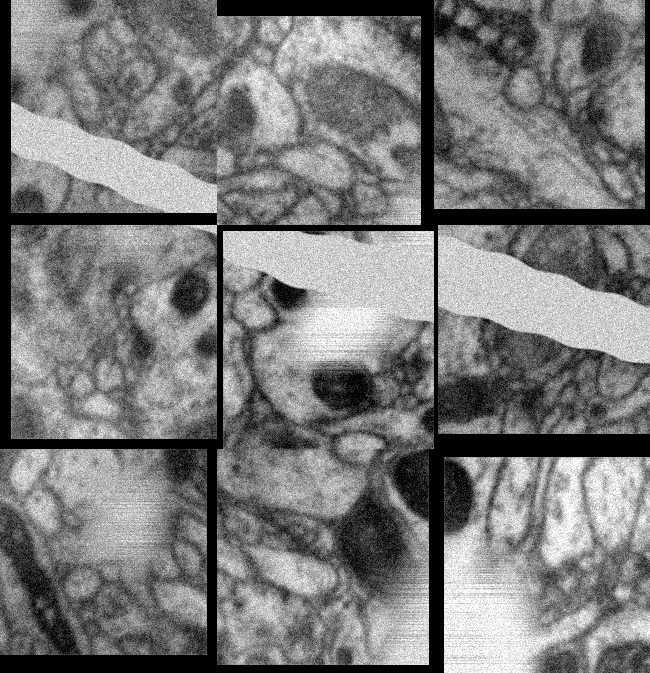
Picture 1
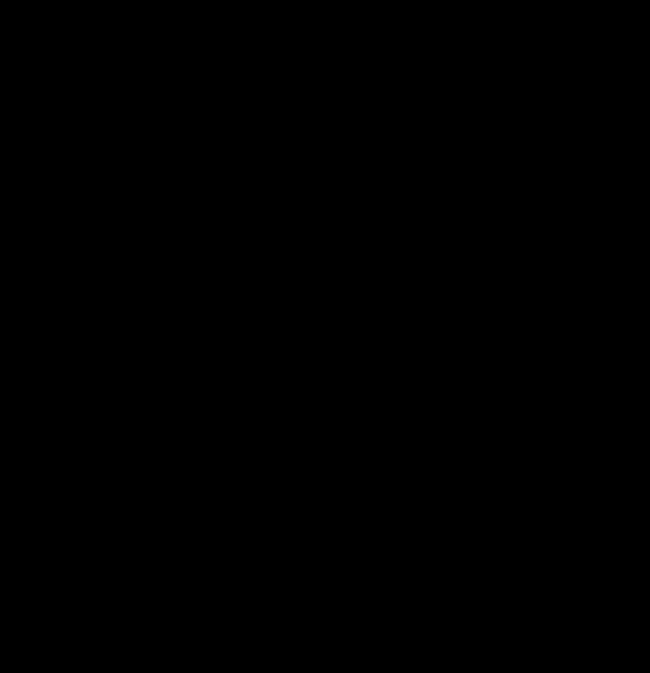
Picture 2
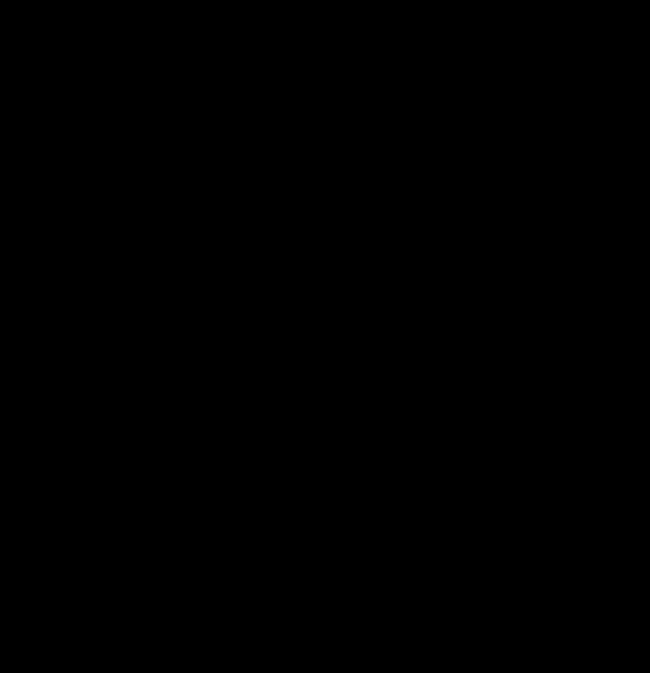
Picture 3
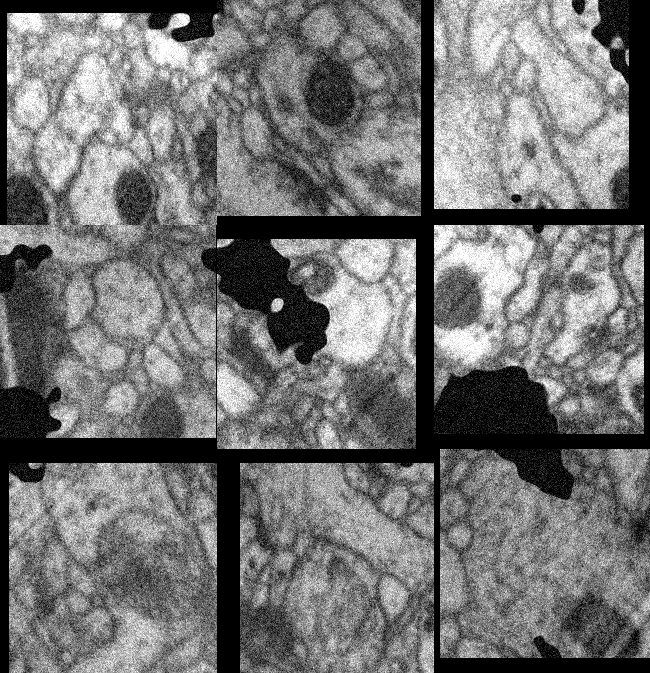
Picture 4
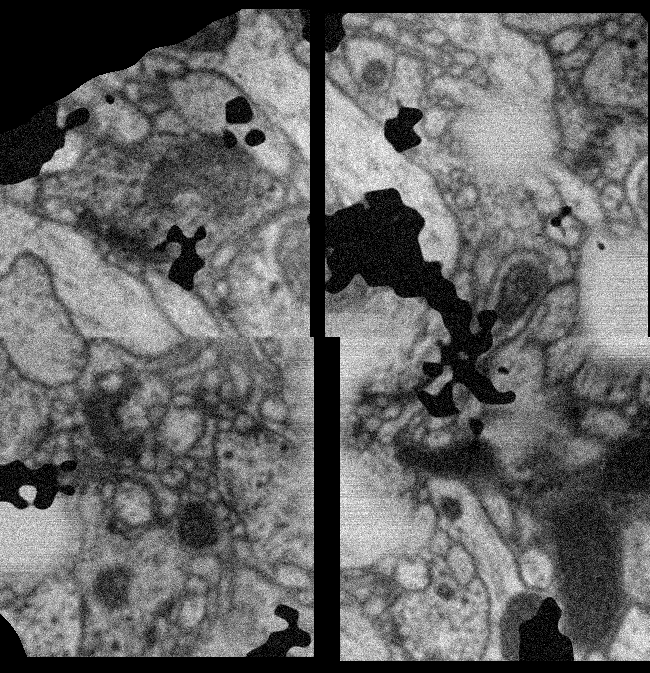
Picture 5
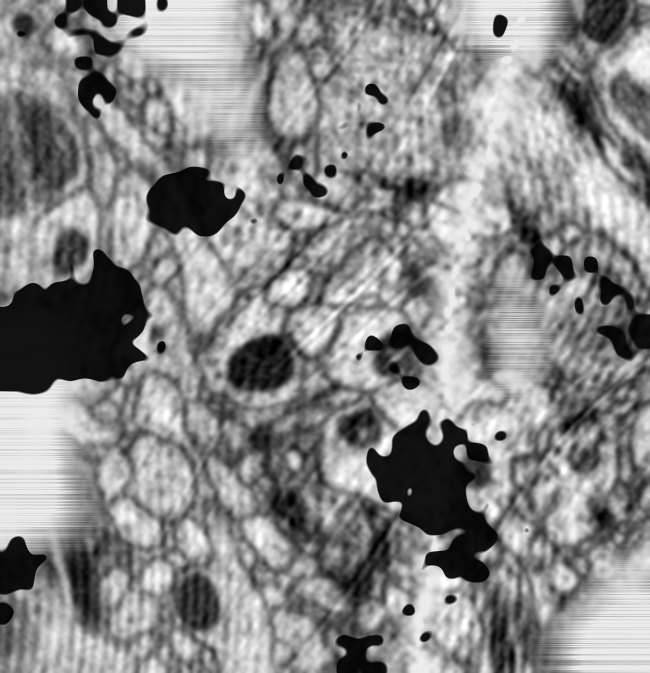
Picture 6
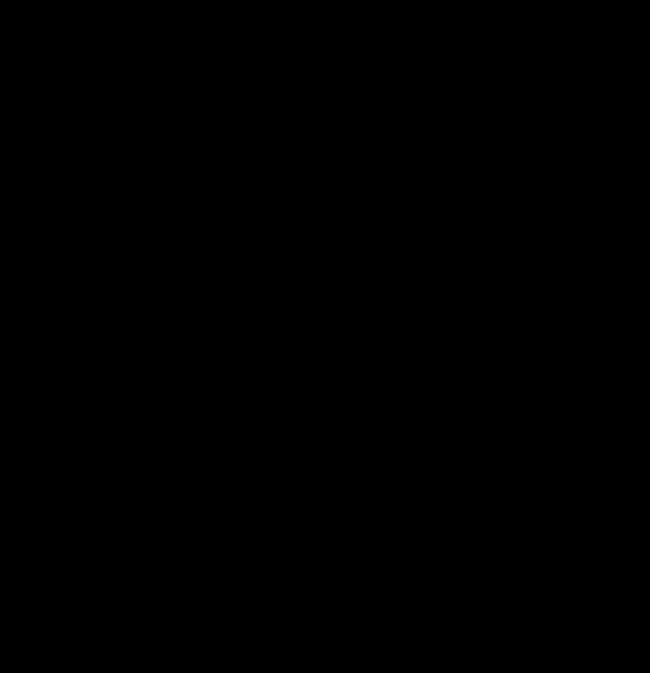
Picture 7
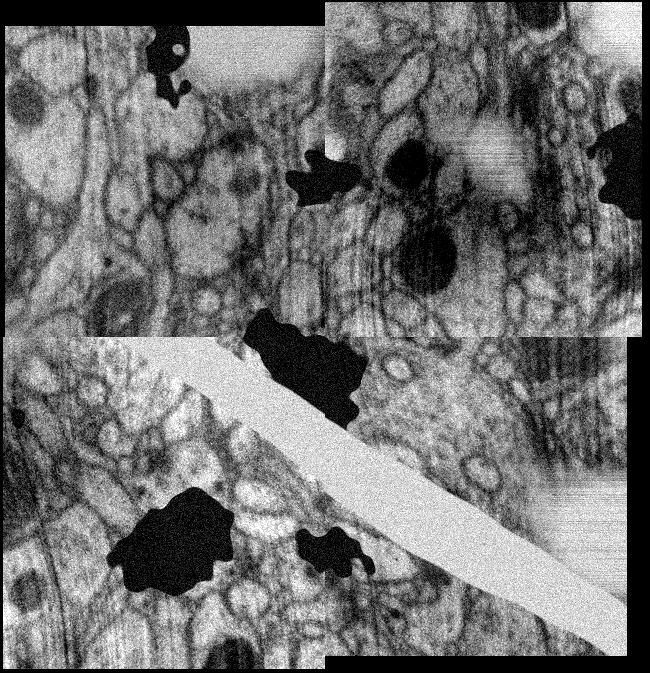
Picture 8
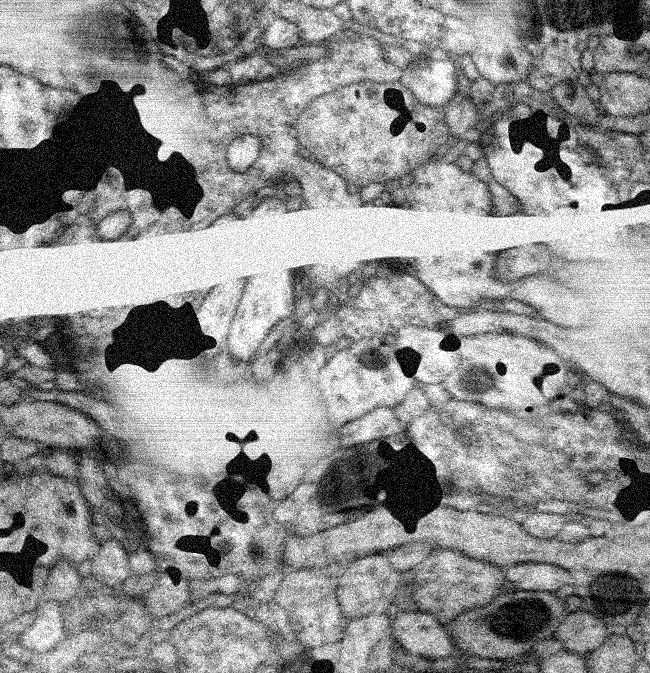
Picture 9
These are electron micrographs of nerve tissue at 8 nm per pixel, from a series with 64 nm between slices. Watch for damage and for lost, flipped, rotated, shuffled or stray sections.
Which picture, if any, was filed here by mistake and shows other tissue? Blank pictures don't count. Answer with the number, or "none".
5

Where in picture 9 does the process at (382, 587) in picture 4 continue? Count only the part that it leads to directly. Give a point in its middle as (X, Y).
(430, 78)

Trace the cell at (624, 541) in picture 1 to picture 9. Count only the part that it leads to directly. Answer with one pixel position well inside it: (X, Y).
(498, 49)

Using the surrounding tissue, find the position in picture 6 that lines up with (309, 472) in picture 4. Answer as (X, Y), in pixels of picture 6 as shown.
(565, 159)

